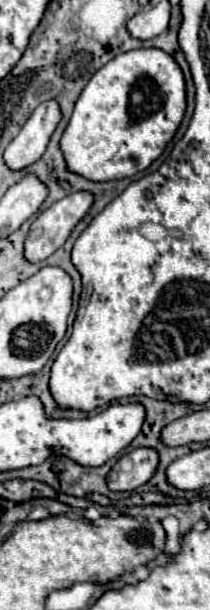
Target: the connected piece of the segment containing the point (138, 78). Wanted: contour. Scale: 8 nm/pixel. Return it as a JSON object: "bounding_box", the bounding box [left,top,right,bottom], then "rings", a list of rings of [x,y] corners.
{"bounding_box":[60,49,186,179],"rings":[[[132,49],[110,59],[84,87],[60,147],[68,169],[92,179],[132,177],[158,159],[176,135],[186,111],[186,83],[180,65],[162,49]]]}

